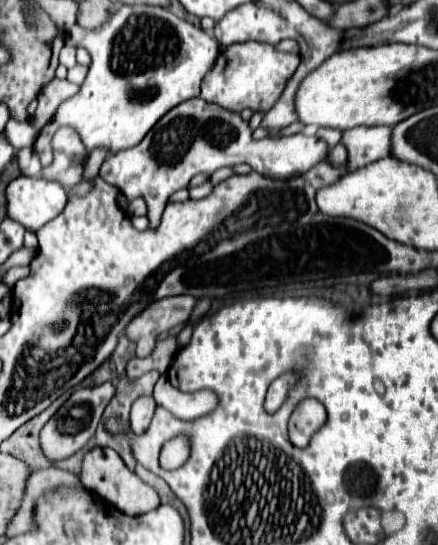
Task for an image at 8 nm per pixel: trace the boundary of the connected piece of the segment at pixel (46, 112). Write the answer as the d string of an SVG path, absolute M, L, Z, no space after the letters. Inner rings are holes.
M54 78L52 82L48 82L40 96L38 96L38 110L34 112L30 124L32 126L44 126L52 120L54 112L58 110L58 104L62 104L64 100L68 100L70 96L74 96L78 92L78 86L70 84L68 80L58 80Z

